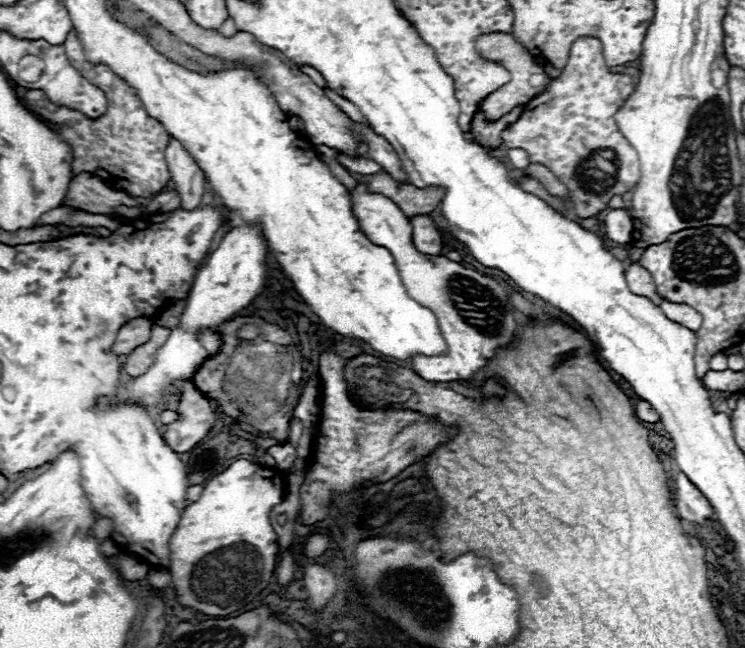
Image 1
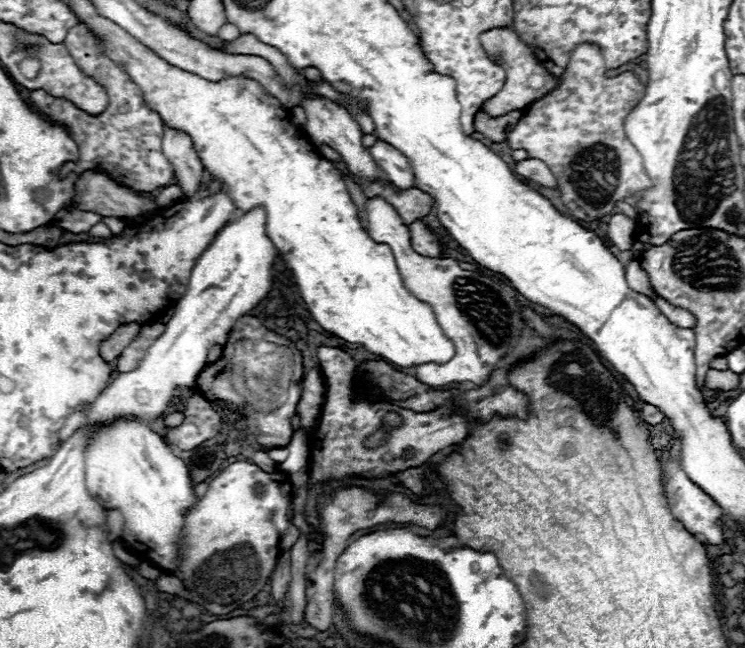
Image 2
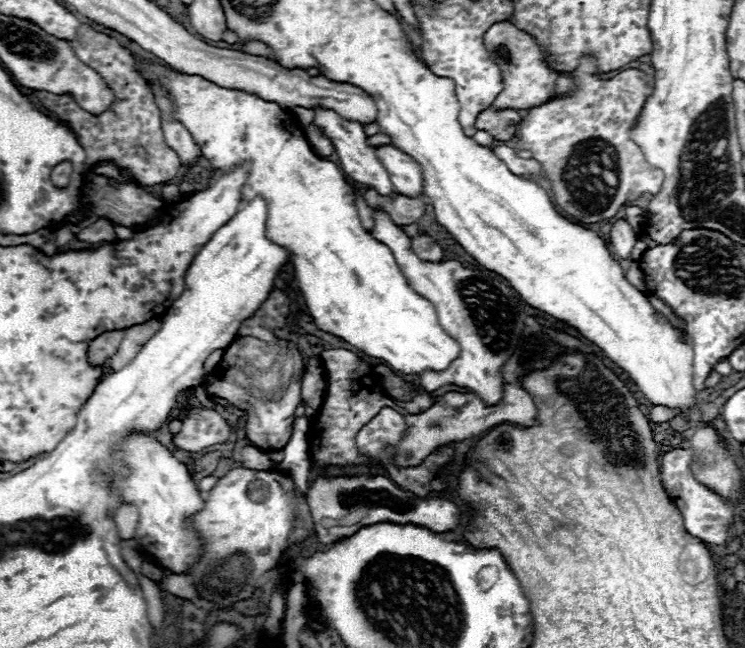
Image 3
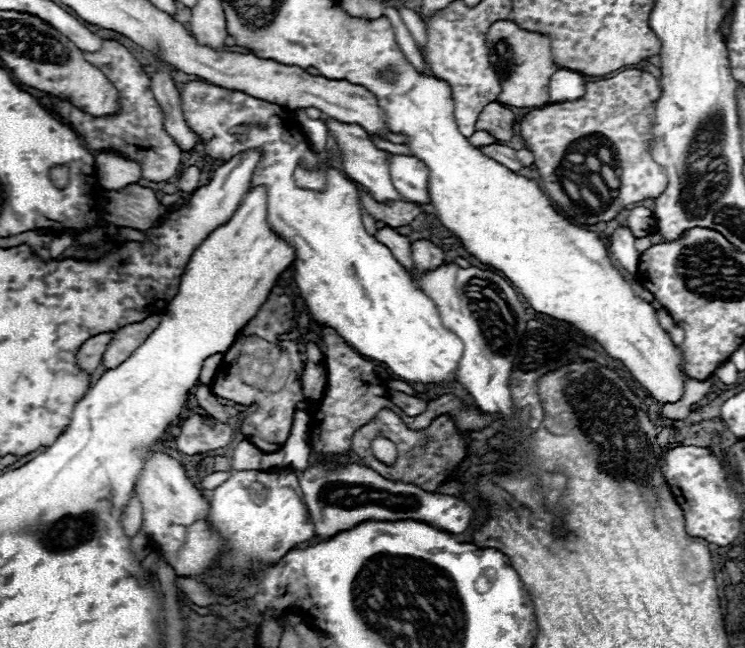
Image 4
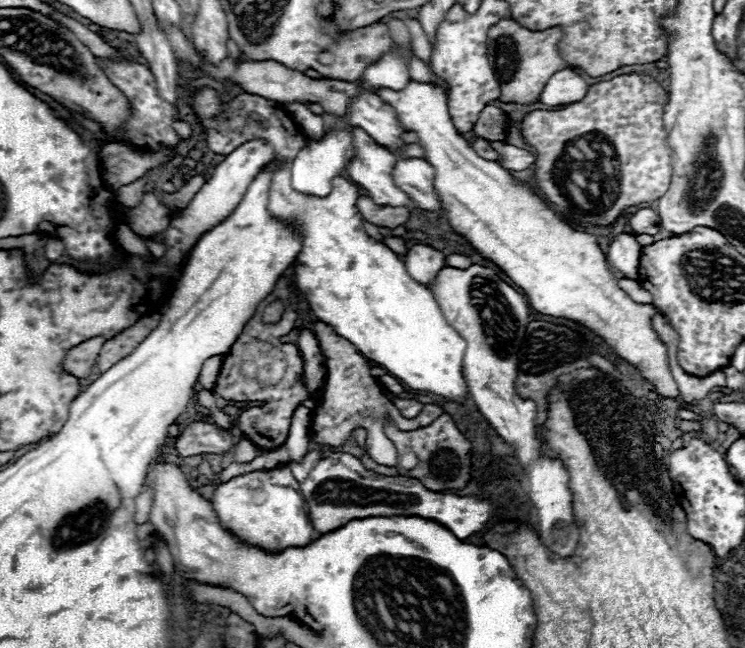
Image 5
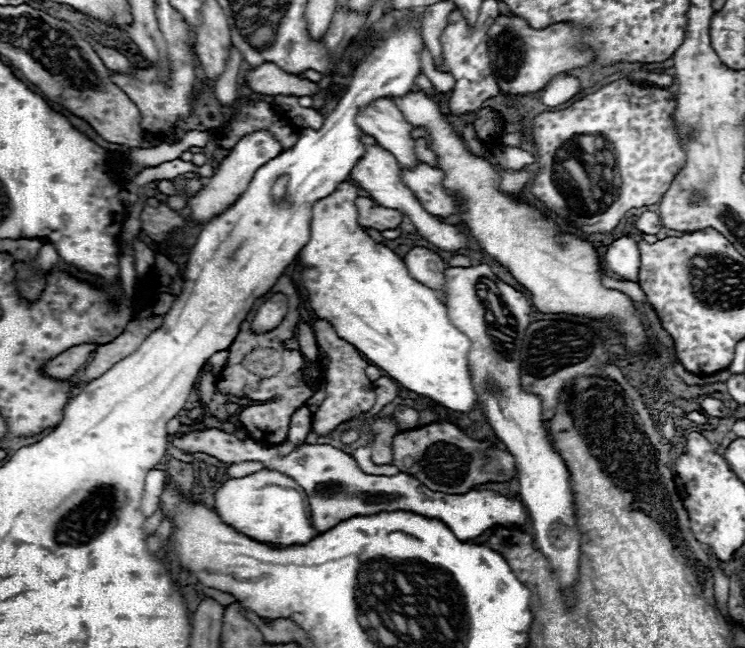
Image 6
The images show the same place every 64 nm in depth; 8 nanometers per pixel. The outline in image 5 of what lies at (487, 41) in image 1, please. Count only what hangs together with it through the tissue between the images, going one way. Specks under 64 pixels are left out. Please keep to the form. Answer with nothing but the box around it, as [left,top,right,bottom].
[488,20,570,104]

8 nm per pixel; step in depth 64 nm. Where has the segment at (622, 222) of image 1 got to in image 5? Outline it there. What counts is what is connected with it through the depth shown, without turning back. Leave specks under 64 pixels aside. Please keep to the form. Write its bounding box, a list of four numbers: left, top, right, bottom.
[606,234,640,280]

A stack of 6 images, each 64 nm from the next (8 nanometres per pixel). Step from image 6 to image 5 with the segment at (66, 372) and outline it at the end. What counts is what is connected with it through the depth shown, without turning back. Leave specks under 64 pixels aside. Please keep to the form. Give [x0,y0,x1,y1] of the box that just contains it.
[64,336,106,378]

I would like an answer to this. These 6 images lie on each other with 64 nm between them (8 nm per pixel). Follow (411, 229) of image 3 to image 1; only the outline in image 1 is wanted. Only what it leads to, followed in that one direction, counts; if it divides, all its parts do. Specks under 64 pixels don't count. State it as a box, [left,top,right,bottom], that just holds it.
[412,214,442,254]

